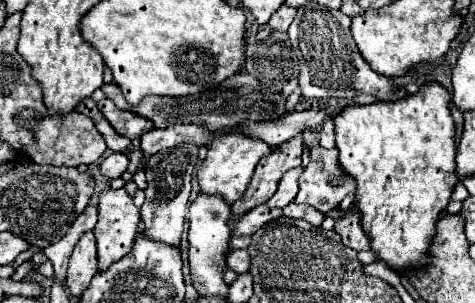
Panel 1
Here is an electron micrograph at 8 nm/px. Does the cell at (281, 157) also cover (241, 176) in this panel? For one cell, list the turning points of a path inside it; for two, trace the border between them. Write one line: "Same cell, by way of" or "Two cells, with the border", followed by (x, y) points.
Two cells, with the border (244, 196), (255, 172), (255, 167), (257, 167), (259, 161), (265, 155), (272, 151), (272, 148)

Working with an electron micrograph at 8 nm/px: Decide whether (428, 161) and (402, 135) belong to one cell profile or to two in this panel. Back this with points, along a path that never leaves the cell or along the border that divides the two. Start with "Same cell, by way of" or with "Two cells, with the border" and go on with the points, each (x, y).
Same cell, by way of (420, 146)

